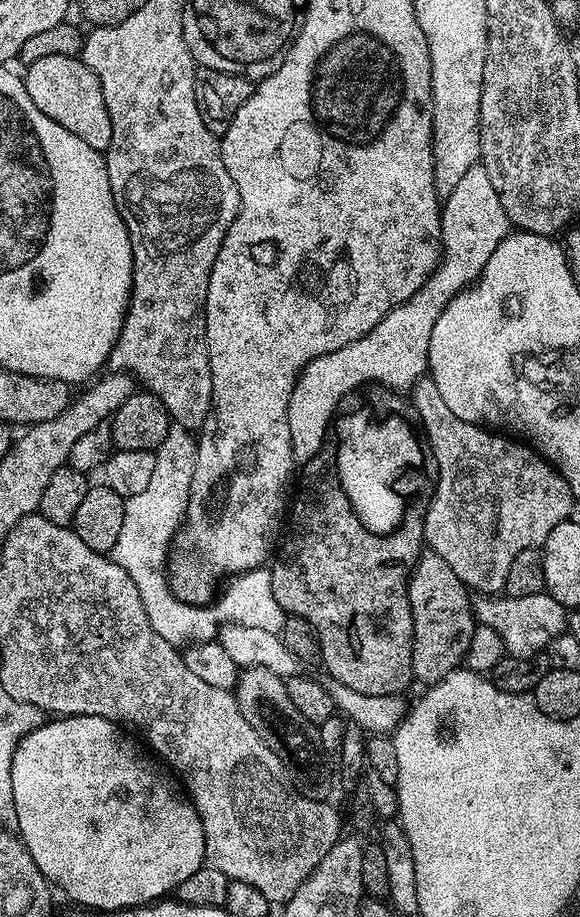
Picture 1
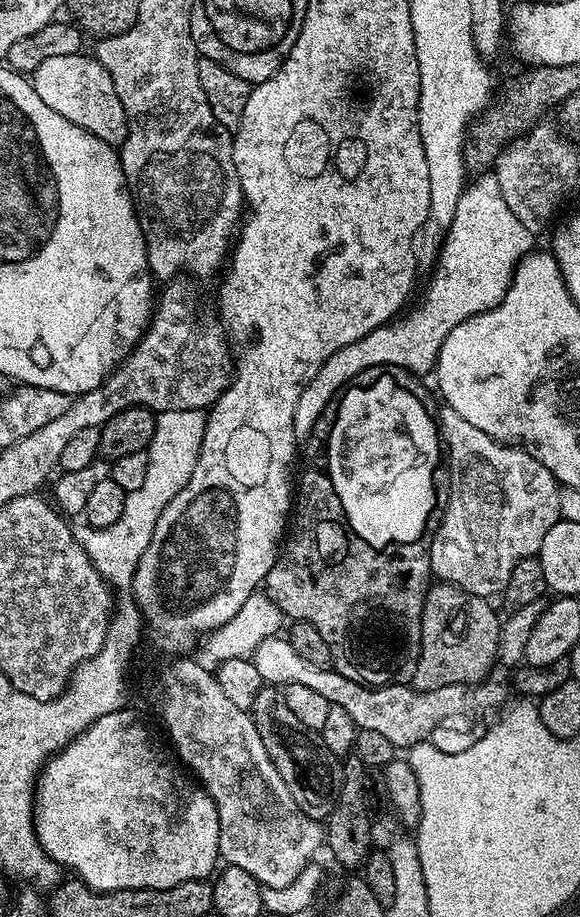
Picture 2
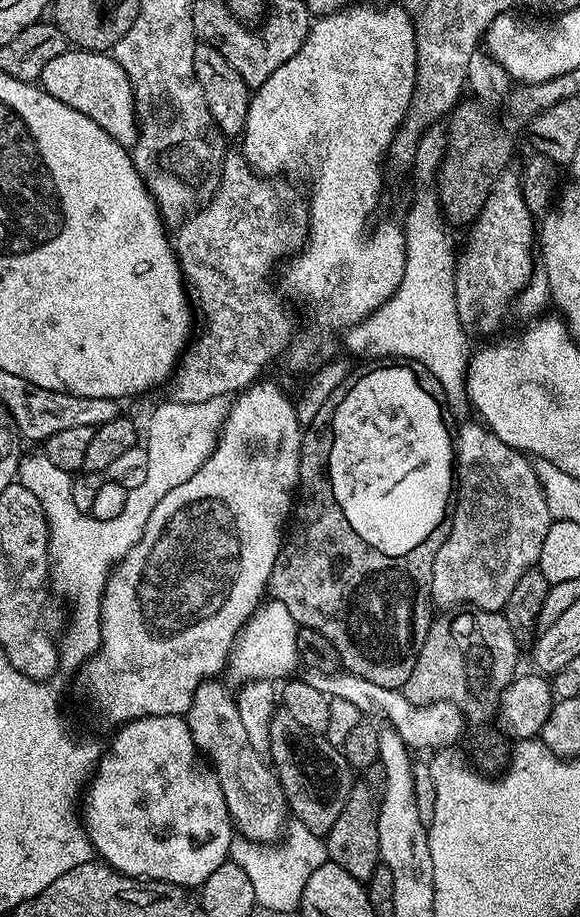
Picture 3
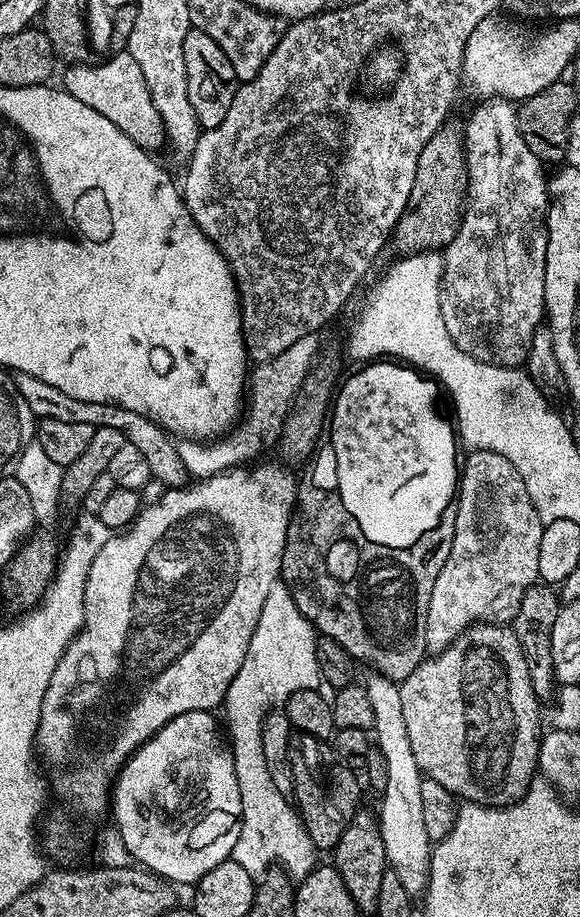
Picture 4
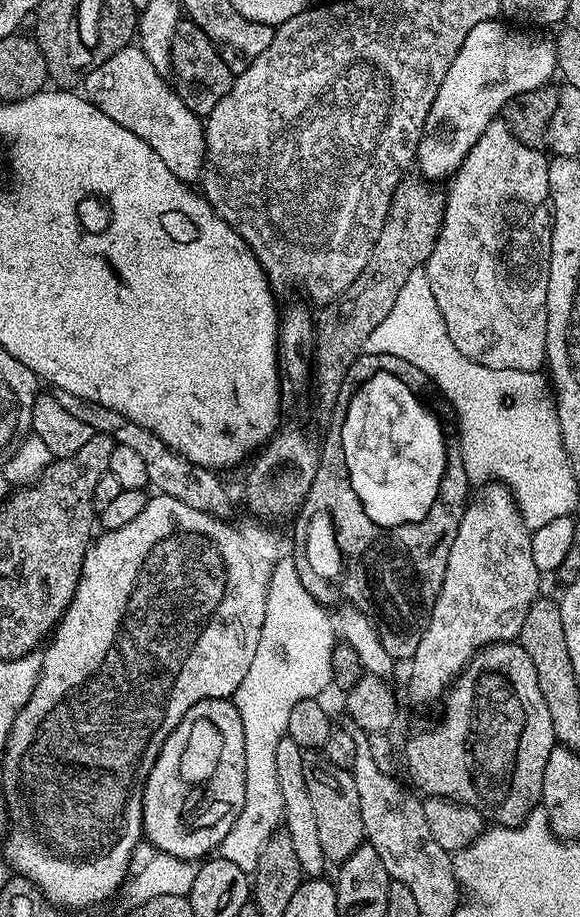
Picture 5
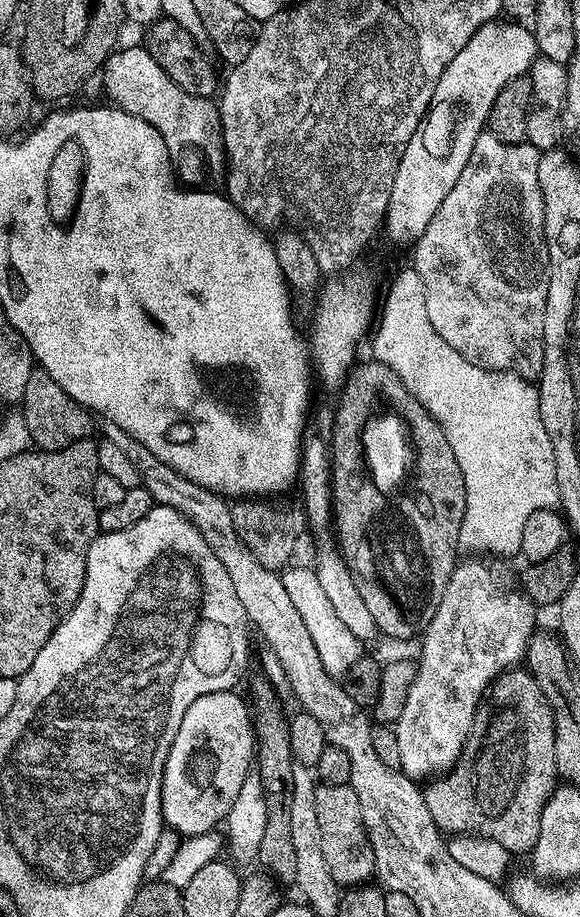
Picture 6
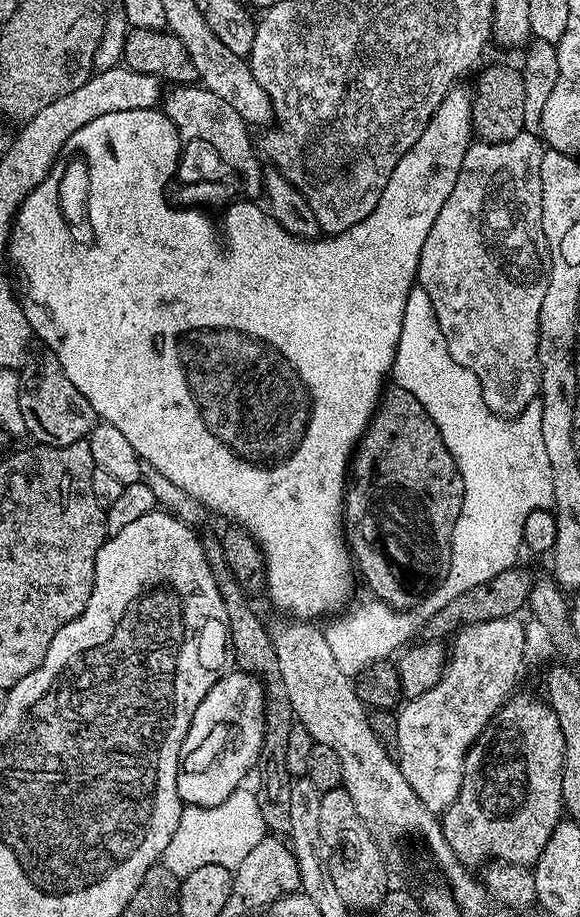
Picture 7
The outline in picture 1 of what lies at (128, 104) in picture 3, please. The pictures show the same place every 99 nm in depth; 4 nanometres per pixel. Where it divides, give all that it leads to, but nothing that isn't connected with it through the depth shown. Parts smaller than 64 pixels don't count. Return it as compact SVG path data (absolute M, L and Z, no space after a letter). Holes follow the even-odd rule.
M55 56L54 58L38 58L38 62L27 65L22 79L26 86L26 94L34 101L34 106L46 114L58 126L66 126L70 134L78 134L86 146L107 153L110 146L112 123L106 110L106 98L102 98L102 86L98 78L84 65L83 59L74 56Z

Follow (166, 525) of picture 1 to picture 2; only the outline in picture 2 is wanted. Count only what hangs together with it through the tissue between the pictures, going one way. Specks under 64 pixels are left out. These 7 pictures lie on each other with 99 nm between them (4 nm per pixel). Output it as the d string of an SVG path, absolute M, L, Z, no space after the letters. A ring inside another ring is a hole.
M202 408L157 412L154 438L146 449L146 478L142 486L138 486L138 490L127 493L126 506L122 506L122 518L105 528L83 526L84 528L75 529L76 541L84 547L94 566L113 589L131 589L136 567L146 546L150 546L150 538L154 538L154 526L158 526L162 510L166 510L170 498L174 498L174 494L178 494L178 490L186 486L190 474L194 474L206 425L208 417Z

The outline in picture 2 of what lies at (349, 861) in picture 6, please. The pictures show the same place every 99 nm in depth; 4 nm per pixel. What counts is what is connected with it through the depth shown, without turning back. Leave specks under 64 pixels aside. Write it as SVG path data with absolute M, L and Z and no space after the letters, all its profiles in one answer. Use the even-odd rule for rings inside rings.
M261 686L254 698L250 715L270 762L278 766L278 774L286 786L290 786L290 795L298 802L298 810L310 818L324 822L334 810L340 797L340 787L344 781L344 765L337 753L331 752L326 742L322 742L319 731L302 726L286 703L283 691L276 686Z

